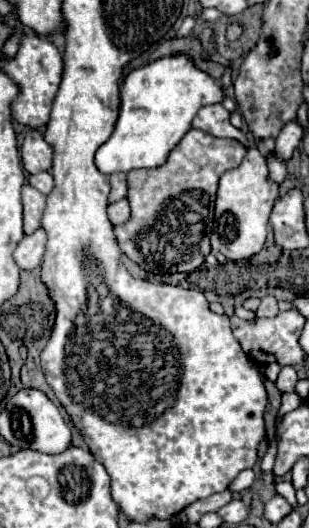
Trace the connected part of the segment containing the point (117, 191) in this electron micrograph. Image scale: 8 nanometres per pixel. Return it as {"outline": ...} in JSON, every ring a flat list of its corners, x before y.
{"outline":[[121,173,107,177,107,181,109,181,109,185,111,185,109,203,115,203,115,201,127,197,127,179,125,179,125,177,127,177,127,175,121,175]]}

